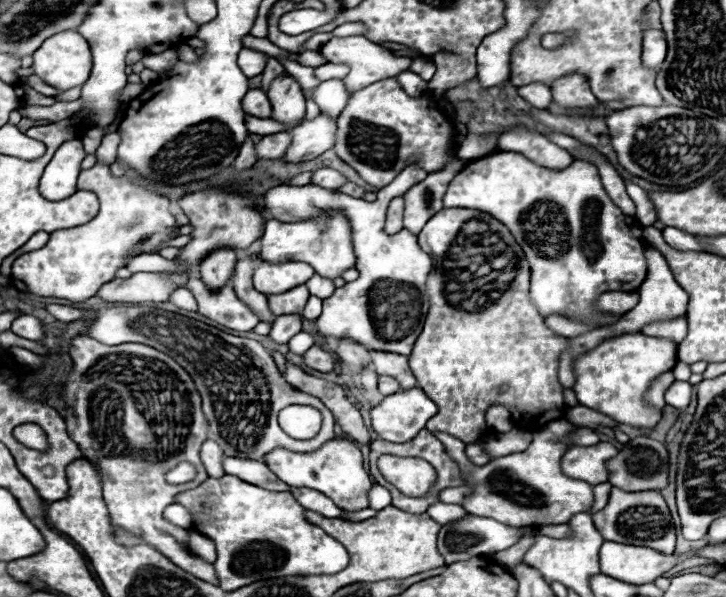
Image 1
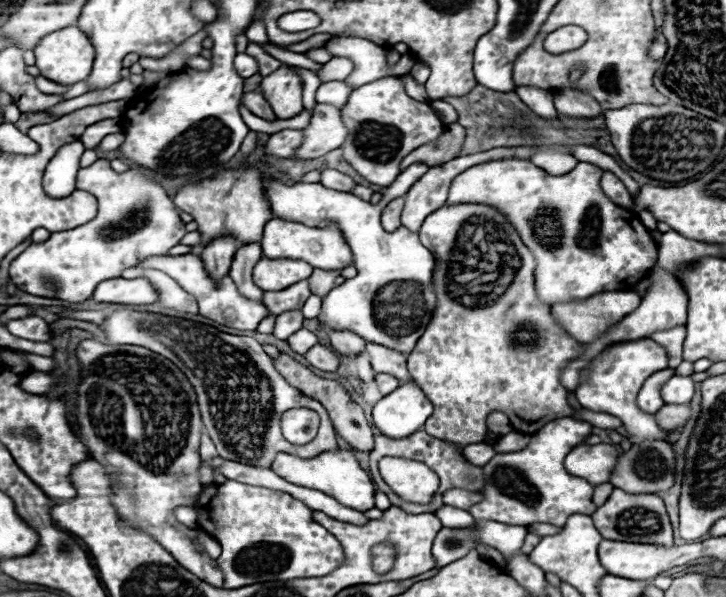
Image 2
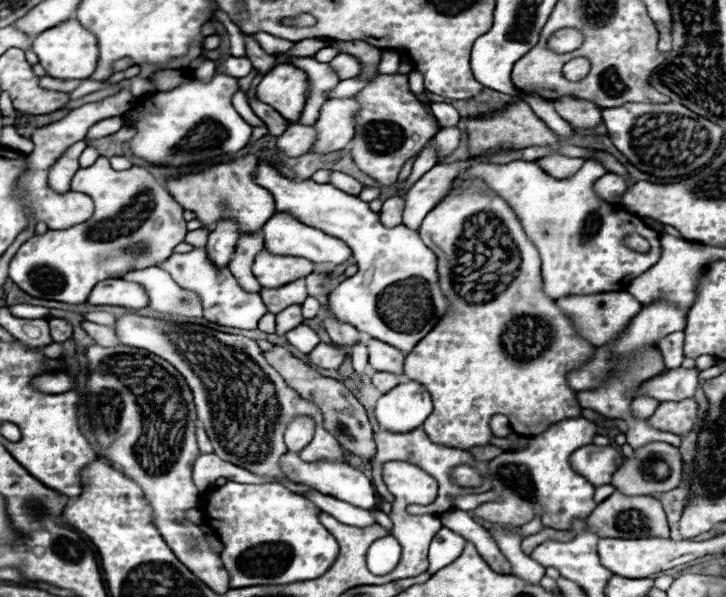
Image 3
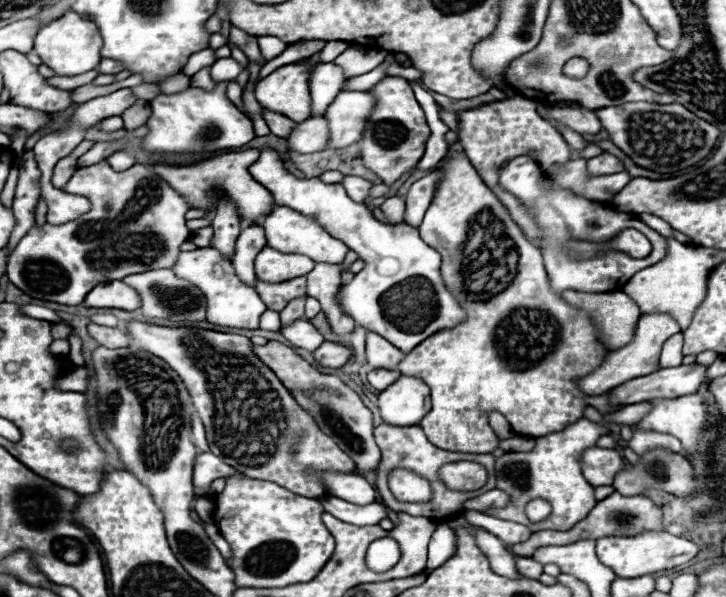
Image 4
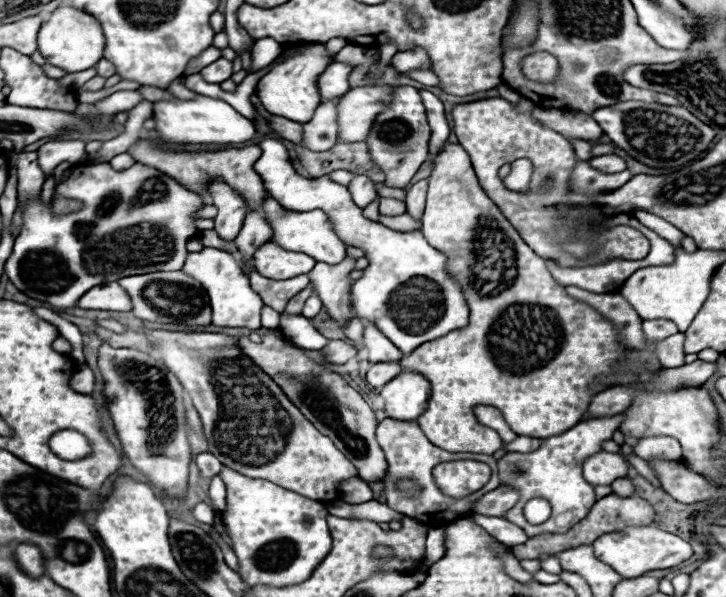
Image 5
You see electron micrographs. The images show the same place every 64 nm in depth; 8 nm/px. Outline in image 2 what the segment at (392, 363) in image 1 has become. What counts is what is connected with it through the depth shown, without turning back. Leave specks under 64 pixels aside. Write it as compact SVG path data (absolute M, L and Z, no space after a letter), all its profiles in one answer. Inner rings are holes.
M368 344L366 352L370 354L370 362L372 362L374 372L392 374L402 384L412 382L410 372L406 370L406 356L404 354L400 354L396 350L390 350L390 348L384 348L384 346L376 346L376 344Z

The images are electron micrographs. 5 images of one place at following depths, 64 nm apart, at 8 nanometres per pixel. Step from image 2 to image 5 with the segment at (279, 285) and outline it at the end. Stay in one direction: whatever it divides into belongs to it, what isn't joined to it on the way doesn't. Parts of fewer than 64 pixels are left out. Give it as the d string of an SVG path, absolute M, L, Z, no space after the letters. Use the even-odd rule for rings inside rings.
M274 242L262 244L254 254L256 272L270 280L288 280L300 274L308 274L316 260L302 252L288 252Z

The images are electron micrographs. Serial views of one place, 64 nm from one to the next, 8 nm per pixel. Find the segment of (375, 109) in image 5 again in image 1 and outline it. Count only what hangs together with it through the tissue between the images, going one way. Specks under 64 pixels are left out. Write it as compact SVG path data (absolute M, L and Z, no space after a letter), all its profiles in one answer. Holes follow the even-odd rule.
M320 114L316 120L308 122L304 120L296 128L290 130L292 142L282 156L286 162L306 162L314 160L322 152L330 150L334 146L336 136L336 122L328 120L324 114Z

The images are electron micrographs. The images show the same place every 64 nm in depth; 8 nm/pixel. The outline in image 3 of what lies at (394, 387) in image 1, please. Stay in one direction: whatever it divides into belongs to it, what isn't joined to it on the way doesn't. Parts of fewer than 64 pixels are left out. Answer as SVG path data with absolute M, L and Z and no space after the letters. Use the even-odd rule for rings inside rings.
M374 372L372 382L376 384L376 388L380 392L386 392L386 390L392 390L394 386L398 386L398 382L402 382L402 378L396 374L388 374L388 372Z

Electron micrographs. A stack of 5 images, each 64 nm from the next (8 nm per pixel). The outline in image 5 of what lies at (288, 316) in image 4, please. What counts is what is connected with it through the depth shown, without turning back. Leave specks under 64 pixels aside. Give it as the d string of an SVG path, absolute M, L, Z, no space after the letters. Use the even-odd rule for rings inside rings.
M306 288L306 290L302 290L300 294L296 294L296 296L288 302L284 314L302 314L302 306L304 306L304 302L306 302L306 298L308 298L310 294L312 294L312 288Z

